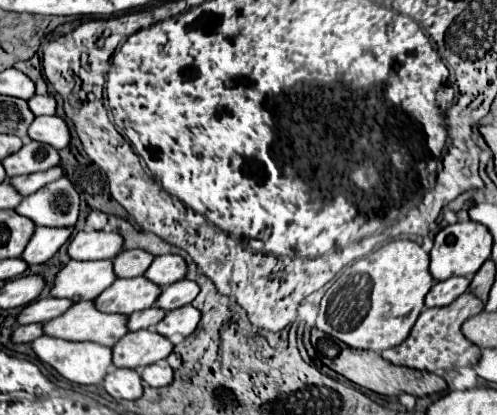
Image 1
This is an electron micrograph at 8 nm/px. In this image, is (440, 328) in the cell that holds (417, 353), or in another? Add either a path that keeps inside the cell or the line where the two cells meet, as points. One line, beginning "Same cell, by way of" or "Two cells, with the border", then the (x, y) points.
Same cell, by way of (417, 346), (420, 334)

